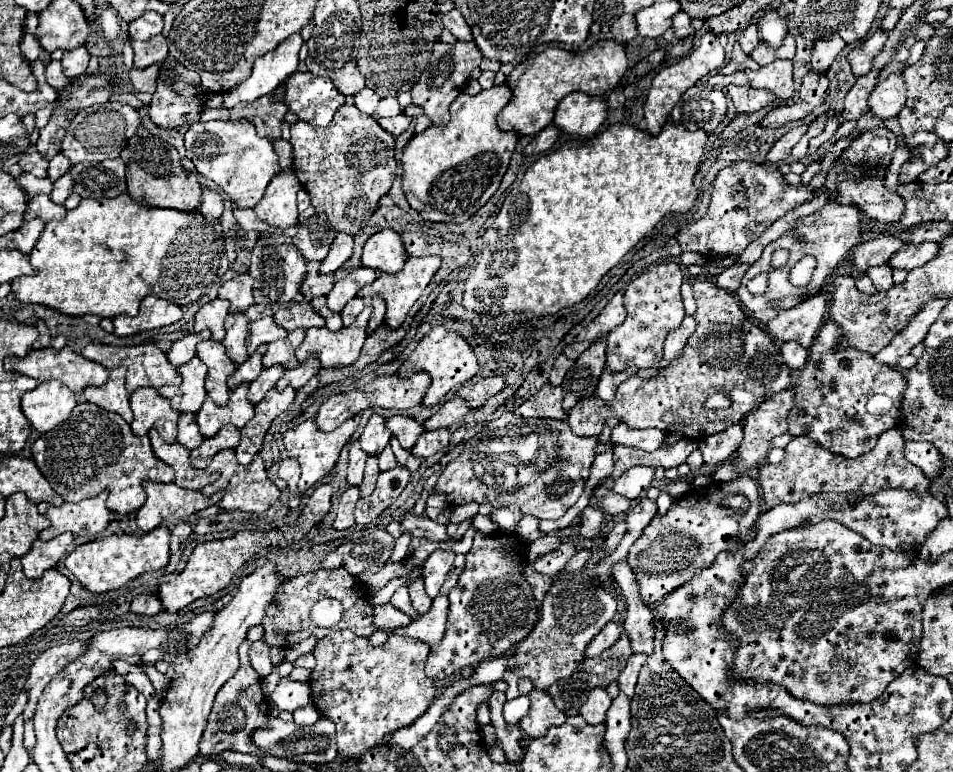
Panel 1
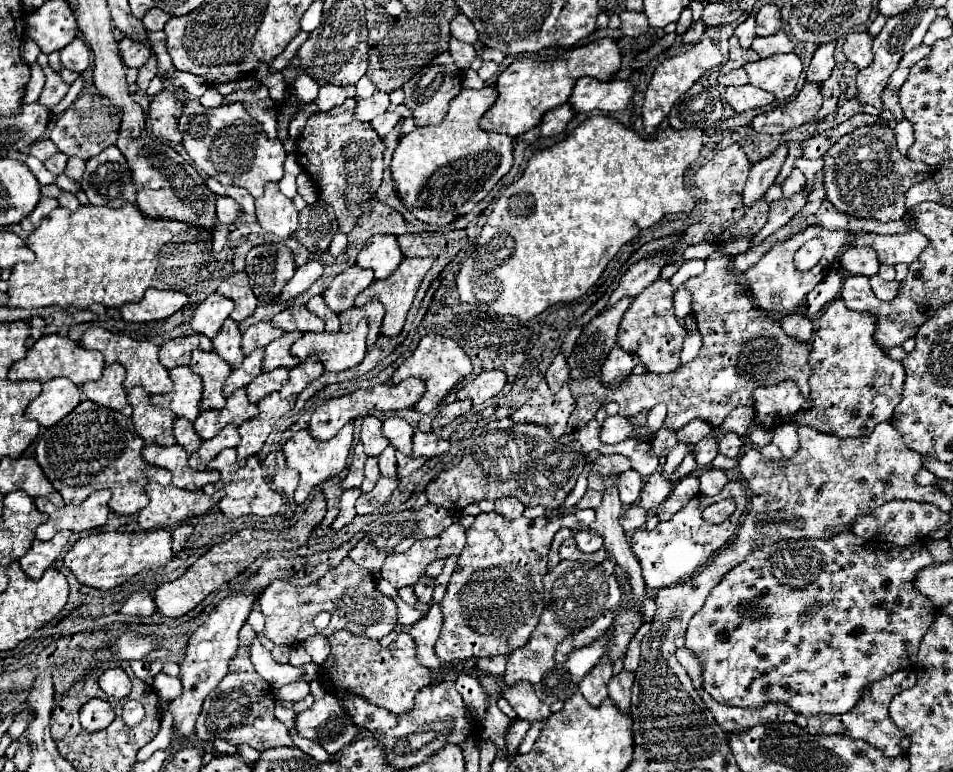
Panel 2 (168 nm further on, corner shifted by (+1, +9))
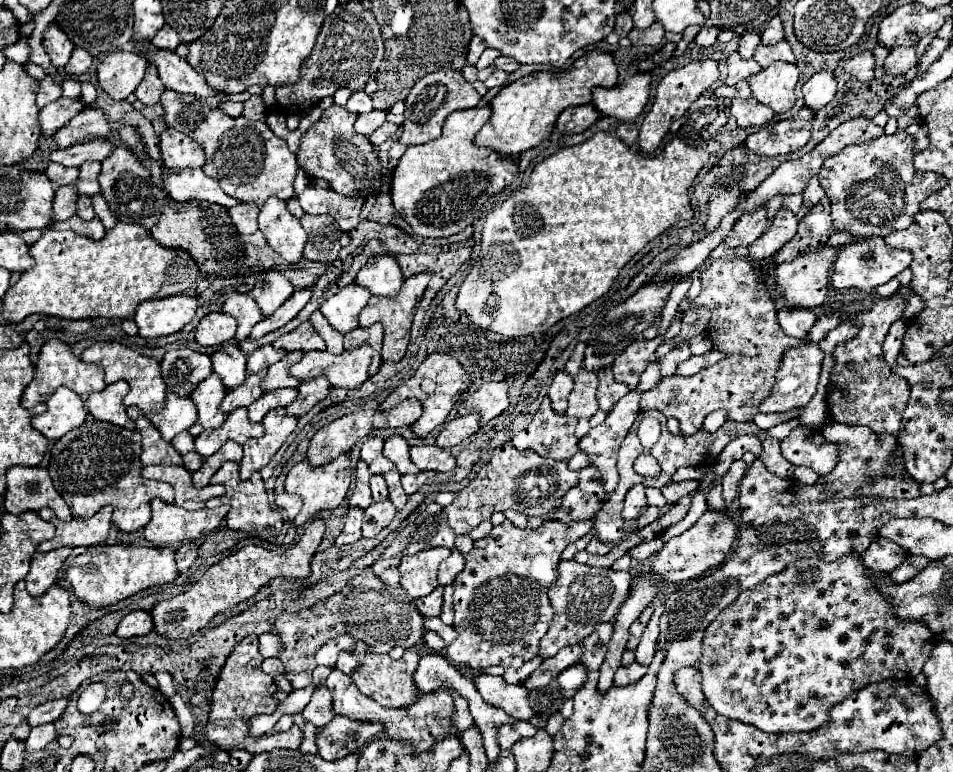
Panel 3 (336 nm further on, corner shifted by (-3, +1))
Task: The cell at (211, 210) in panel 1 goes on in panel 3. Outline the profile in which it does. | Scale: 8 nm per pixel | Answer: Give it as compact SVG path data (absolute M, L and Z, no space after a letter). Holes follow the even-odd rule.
M252 202L238 204L238 206L230 208L228 212L230 212L230 216L232 216L232 220L234 220L234 224L242 236L254 234L258 230L258 222L256 222L258 208L256 208L256 204L252 204Z

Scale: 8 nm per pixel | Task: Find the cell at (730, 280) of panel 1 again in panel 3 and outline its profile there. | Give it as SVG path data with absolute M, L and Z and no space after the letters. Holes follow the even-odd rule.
M824 196L800 222L798 222L798 234L774 256L776 264L794 260L796 256L814 252L816 248L822 246L832 246L832 248L842 248L846 244L852 244L854 238L852 234L836 232L832 228L830 220L830 200Z

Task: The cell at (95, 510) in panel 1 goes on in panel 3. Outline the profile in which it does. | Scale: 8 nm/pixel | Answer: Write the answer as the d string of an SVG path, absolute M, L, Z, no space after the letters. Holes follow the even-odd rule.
M104 506L100 512L96 512L92 518L86 520L70 520L62 522L56 518L56 514L50 508L44 508L38 512L40 518L52 522L56 526L56 536L44 544L38 546L38 552L56 550L62 546L96 546L102 544L108 538L108 530L112 524L112 506Z

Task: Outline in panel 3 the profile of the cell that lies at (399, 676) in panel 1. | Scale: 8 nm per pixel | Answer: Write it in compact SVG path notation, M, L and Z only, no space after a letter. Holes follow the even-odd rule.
M406 650L400 660L392 660L388 654L352 654L352 652L340 652L338 662L334 668L344 672L352 678L352 682L358 686L358 690L376 700L384 708L402 708L410 706L418 698L418 690L412 684L412 674L416 670L416 664L420 660L420 654L416 650Z

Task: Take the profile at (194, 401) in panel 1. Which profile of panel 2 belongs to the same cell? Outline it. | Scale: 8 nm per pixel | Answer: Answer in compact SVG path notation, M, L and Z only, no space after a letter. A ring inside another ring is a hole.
M180 366L170 370L170 378L174 382L174 390L166 400L166 406L176 414L184 416L190 422L200 414L200 396L202 396L202 380L192 372L190 366Z

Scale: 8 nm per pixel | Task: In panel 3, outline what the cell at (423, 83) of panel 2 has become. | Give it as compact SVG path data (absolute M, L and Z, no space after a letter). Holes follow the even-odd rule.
M438 70L432 72L424 78L420 78L408 98L404 100L406 112L404 112L404 124L402 124L402 136L398 138L400 144L412 146L412 144L426 144L430 140L436 140L442 134L442 124L444 120L454 112L454 110L466 110L466 108L476 108L480 104L478 92L464 80L464 76L456 70Z

